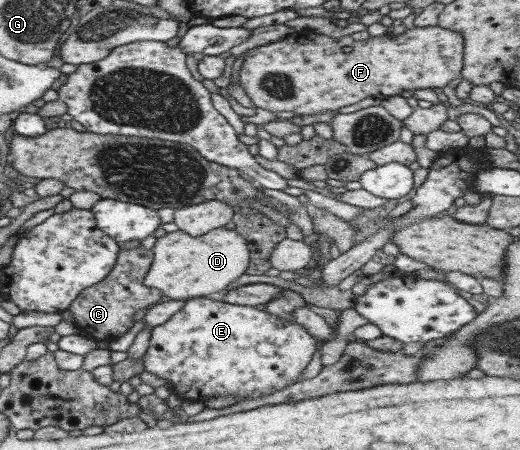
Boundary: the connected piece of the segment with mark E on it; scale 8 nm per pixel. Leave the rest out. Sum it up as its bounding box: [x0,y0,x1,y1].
[143,297,320,403]

